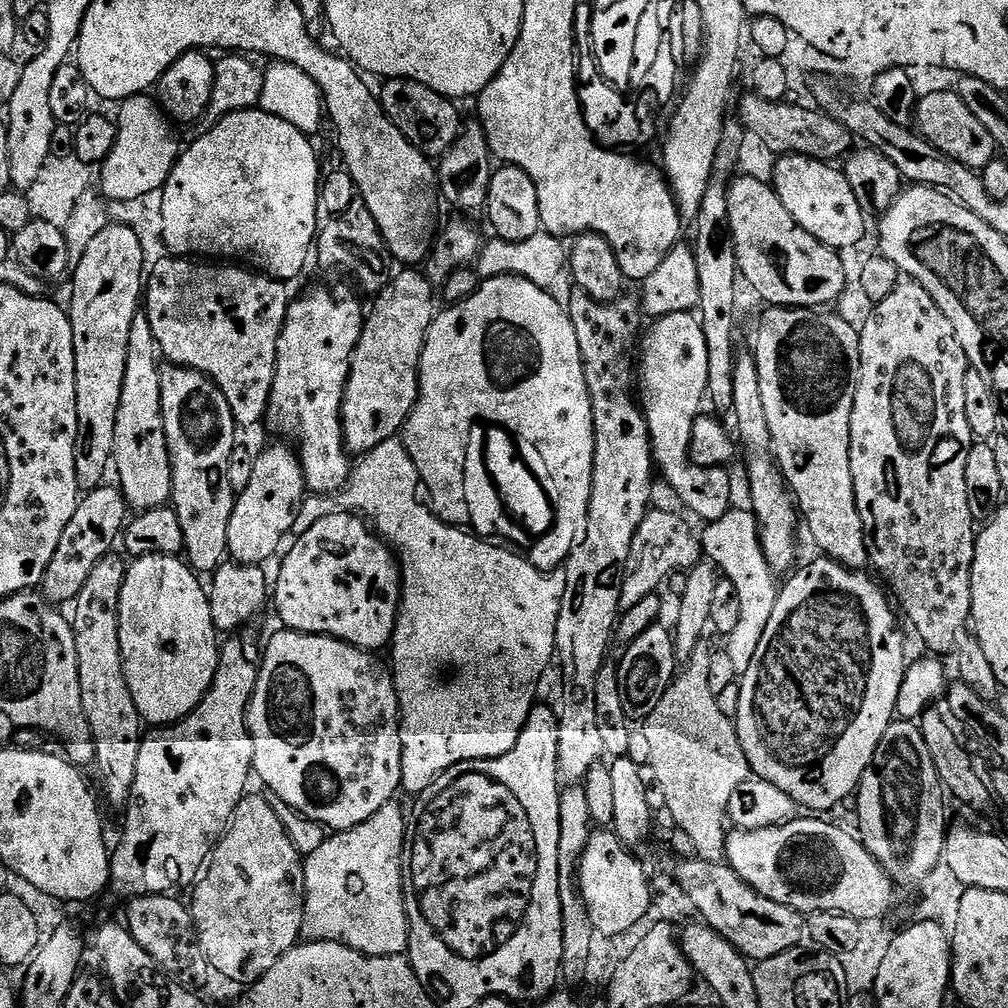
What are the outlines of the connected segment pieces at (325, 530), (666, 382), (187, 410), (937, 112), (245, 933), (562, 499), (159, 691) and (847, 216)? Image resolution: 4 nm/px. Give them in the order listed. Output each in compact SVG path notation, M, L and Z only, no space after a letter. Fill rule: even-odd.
M335 512L322 518L322 522L314 522L314 526L310 526L306 534L299 536L295 543L288 553L283 553L284 565L281 566L280 573L274 576L274 604L276 600L276 612L284 623L281 625L294 632L309 632L311 636L332 636L335 640L345 640L346 643L373 654L379 653L379 648L387 649L392 643L392 635L396 633L396 620L400 616L402 599L402 568L397 553L359 515L351 512Z
M691 311L672 313L655 321L648 339L643 339L640 350L640 371L638 380L640 387L640 405L648 423L648 432L652 440L652 454L657 471L662 472L669 486L680 498L681 502L690 508L705 523L712 523L731 511L732 488L726 472L719 469L699 468L691 461L689 444L692 441L693 427L701 415L702 400L705 401L709 380L709 352L707 340L702 328L701 319Z
M161 367L160 397L168 455L172 458L170 504L182 523L186 560L197 573L212 574L228 556L228 527L236 505L228 471L238 448L238 425L226 394L209 376L193 368Z
M955 91L930 94L919 98L914 122L919 135L929 140L942 154L951 160L962 162L967 168L983 170L992 160L997 159L998 149L990 130L970 114L966 102ZM920 126L920 128L919 128Z
M245 795L234 810L231 821L212 854L207 876L195 885L190 901L193 922L211 967L225 980L254 982L278 962L278 958L295 948L301 939L304 921L304 860L290 842L278 814L263 796Z
M495 276L483 281L469 300L461 300L459 304L445 309L433 320L424 343L420 359L420 397L402 429L404 448L418 470L432 511L445 524L471 530L489 542L508 543L515 551L526 553L526 559L541 572L559 569L588 533L588 507L596 462L596 423L592 399L584 373L582 350L578 346L578 334L569 309L560 305L549 289L534 286L534 282L521 276Z
M142 556L131 563L124 573L120 595L124 677L141 721L152 724L148 726L171 726L185 720L212 688L222 644L216 641L209 593L200 585L201 577L183 559Z
M780 156L776 164L774 187L782 206L790 210L794 222L833 250L855 249L864 236L865 209L860 207L850 182L839 167L808 156Z

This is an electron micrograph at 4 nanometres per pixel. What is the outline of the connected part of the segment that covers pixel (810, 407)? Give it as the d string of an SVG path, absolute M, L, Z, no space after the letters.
M768 306L763 309L764 317L760 320L760 329L756 332L756 365L758 366L758 382L762 382L762 406L766 409L766 420L770 422L770 434L772 435L772 450L777 464L780 465L784 479L787 480L789 489L802 513L802 520L808 523L808 532L812 540L821 548L827 559L834 560L843 568L864 570L869 567L868 538L864 534L862 518L856 505L854 494L854 478L850 470L850 422L854 414L854 402L858 394L858 382L860 381L860 334L857 325L850 321L835 316L832 310L817 310L814 308L789 308L787 306Z

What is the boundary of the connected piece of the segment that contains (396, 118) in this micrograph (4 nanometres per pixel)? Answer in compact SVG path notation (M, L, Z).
M388 80L384 93L379 93L378 99L384 106L384 113L402 130L402 134L429 158L440 158L459 138L462 129L462 119L455 103L446 96L440 96L430 86L422 86L413 80Z

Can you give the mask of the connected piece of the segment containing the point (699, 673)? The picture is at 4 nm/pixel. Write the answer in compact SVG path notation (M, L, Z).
M700 644L692 652L688 665L673 679L664 696L664 703L647 720L642 729L651 745L650 770L660 783L660 792L664 795L664 804L672 815L673 825L686 830L694 842L696 856L708 863L725 863L728 832L725 826L729 823L727 806L730 796L742 782L750 778L748 759L740 745L736 726L731 715L720 709L721 701L710 692L710 662L713 649Z

